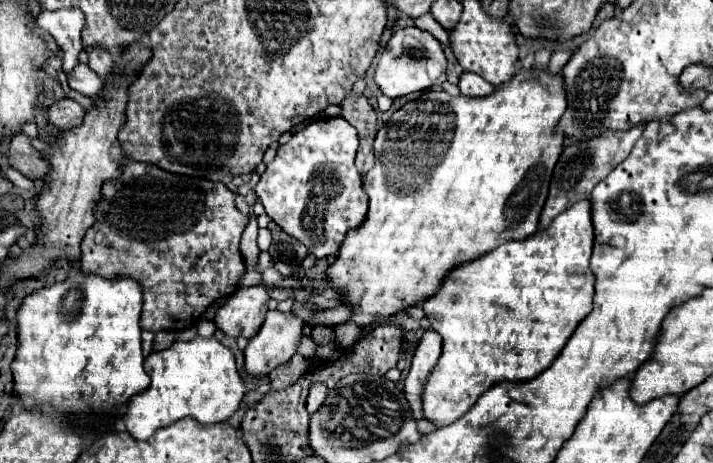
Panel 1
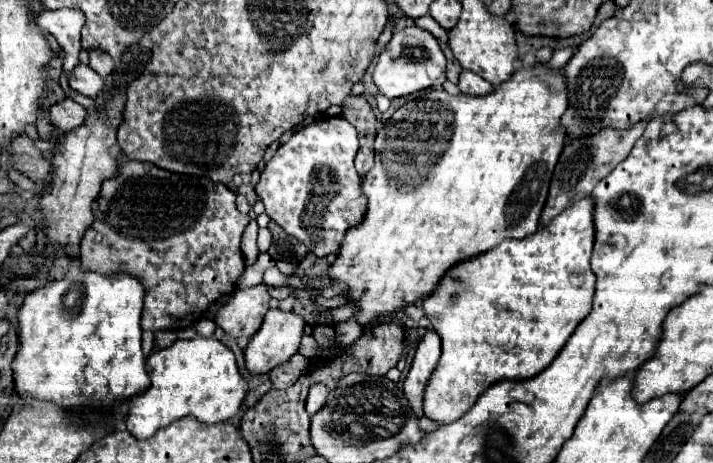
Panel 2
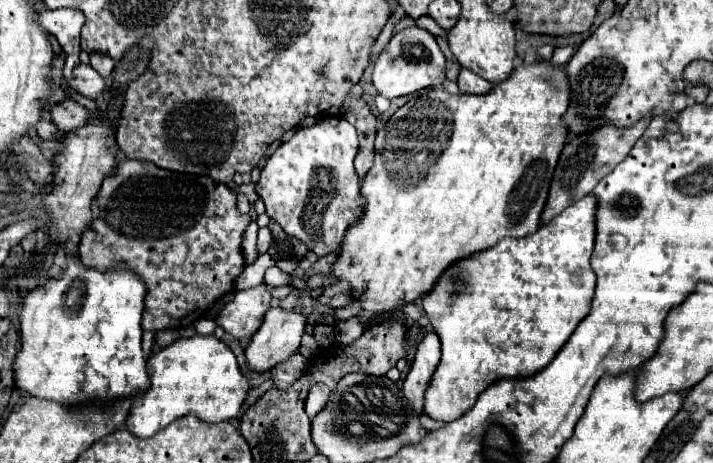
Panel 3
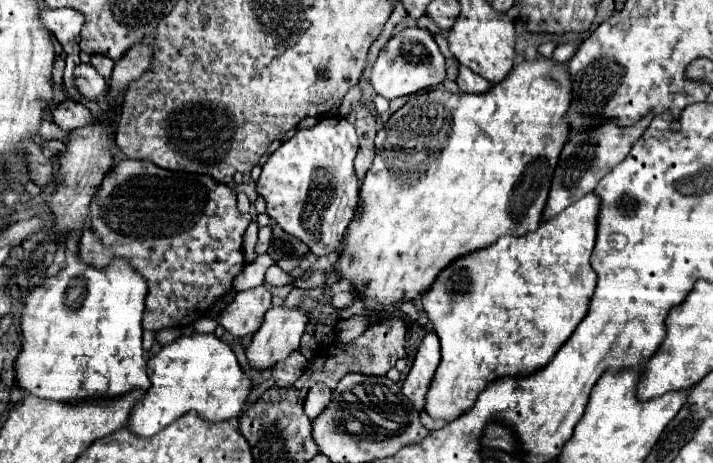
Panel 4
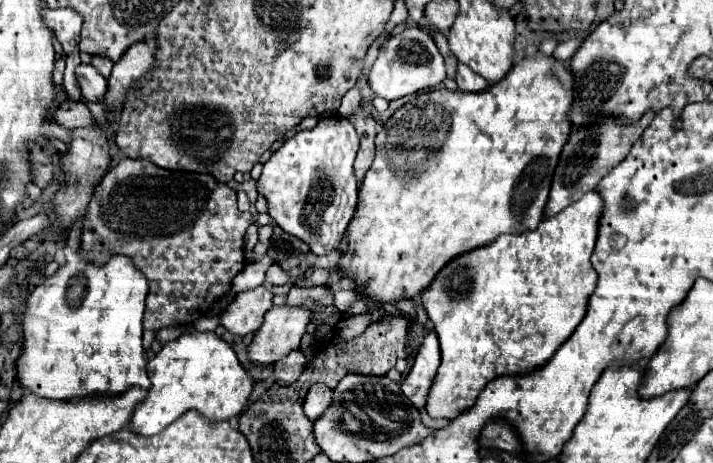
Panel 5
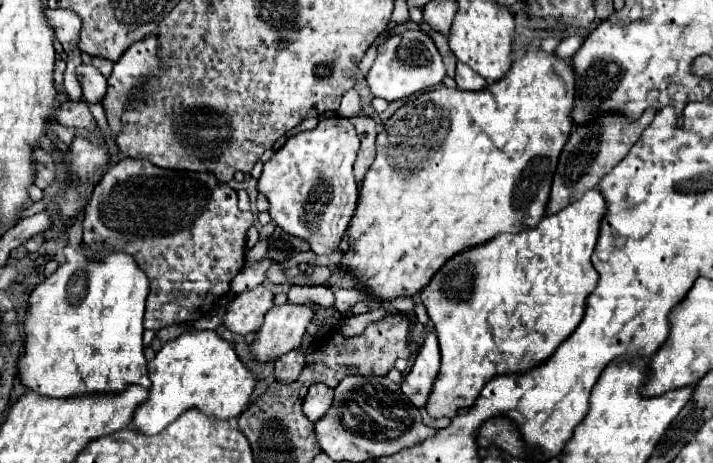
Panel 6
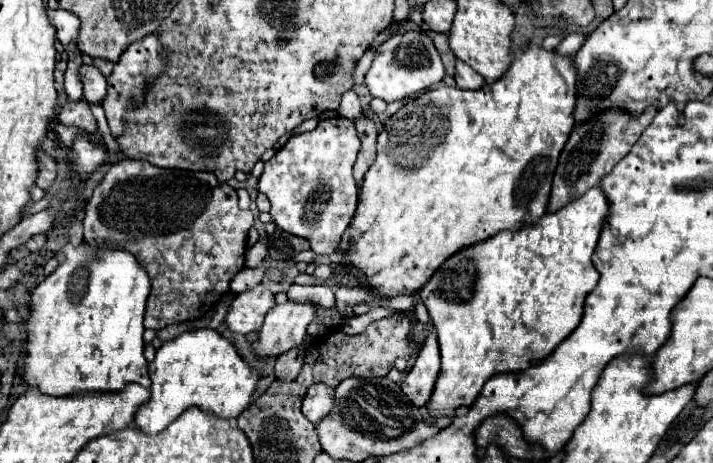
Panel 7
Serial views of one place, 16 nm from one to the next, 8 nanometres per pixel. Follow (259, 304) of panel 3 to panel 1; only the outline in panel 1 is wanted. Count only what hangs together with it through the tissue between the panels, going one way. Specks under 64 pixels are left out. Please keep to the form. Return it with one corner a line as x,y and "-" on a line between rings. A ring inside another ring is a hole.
264,286
238,288
216,312
214,324
232,338
252,338
268,312
268,290

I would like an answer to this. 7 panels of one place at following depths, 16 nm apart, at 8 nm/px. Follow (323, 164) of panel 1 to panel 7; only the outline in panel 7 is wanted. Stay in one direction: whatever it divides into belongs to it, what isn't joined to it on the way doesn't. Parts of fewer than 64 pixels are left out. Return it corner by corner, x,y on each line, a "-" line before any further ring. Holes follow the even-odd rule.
326,118
310,132
292,136
276,154
264,162
264,172
258,180
258,192
266,194
270,200
270,216
284,232
300,236
310,242
316,254
332,254
342,240
342,234
350,226
350,220
358,206
358,186
352,176
352,166
360,150
360,138
352,120
348,118

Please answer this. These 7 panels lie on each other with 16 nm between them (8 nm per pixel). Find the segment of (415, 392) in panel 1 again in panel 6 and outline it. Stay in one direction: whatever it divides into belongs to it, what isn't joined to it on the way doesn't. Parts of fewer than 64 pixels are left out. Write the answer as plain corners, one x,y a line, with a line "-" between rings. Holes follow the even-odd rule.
430,332
420,346
420,352
416,356
416,362
410,370
410,374
402,382
402,392
410,398
410,402
416,408
422,408
428,400
428,394
432,390
432,384
436,380
440,368
440,348
438,338
434,332

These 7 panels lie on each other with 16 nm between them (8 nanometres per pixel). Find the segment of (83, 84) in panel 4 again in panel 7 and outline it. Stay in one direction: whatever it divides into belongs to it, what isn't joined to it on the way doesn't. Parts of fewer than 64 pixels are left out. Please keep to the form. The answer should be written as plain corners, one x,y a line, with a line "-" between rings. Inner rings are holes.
82,64
78,68
78,74
82,80
82,88
84,88
84,100
90,104
100,104
106,98
106,88
108,88
102,72
96,66

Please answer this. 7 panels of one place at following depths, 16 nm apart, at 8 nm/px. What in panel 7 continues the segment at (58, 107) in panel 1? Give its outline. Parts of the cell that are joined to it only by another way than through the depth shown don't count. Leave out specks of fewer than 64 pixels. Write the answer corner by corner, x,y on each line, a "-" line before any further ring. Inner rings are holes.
78,100
78,102
66,102
62,106
62,110
56,114
56,120
64,126
76,126
88,132
96,130
96,120
90,112
90,106
86,100

